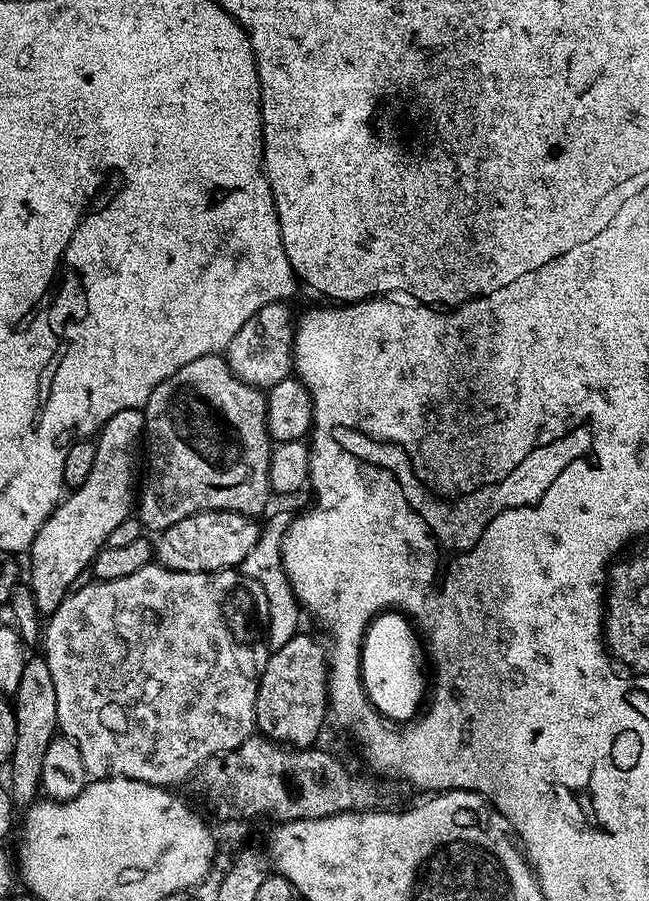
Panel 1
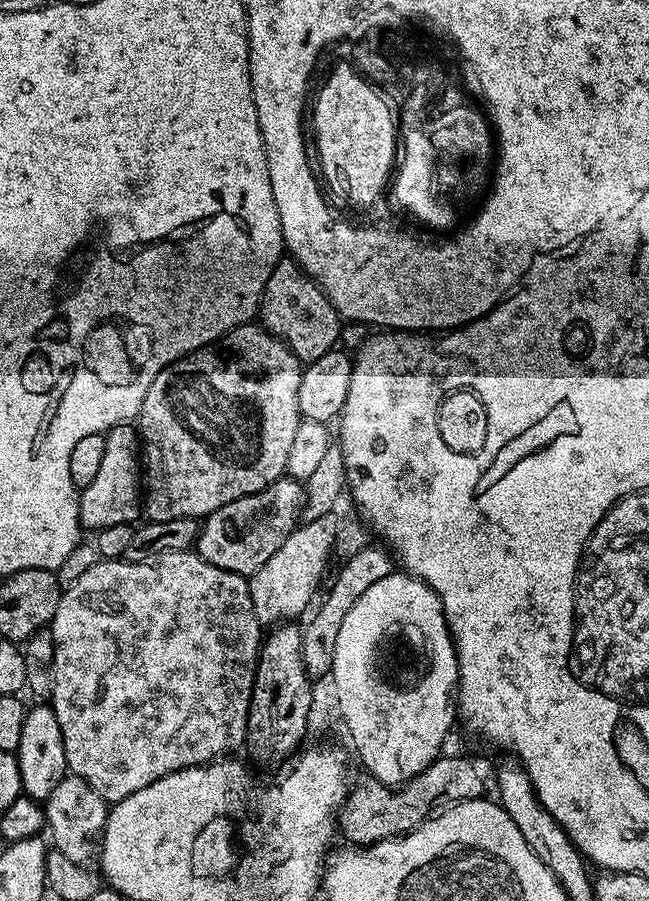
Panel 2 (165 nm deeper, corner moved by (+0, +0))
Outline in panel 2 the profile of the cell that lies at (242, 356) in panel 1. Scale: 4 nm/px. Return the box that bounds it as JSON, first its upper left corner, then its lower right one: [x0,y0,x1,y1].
[258,258,342,362]

